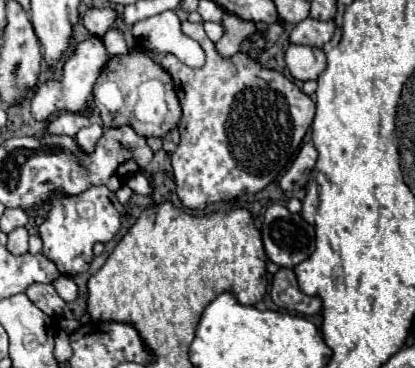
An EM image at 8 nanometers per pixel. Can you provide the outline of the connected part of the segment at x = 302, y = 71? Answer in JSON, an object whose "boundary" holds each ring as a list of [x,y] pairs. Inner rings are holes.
{"boundary":[[[292,44],[286,50],[286,66],[292,78],[300,82],[318,80],[318,74],[322,74],[322,70],[326,68],[326,56],[320,48]]]}

